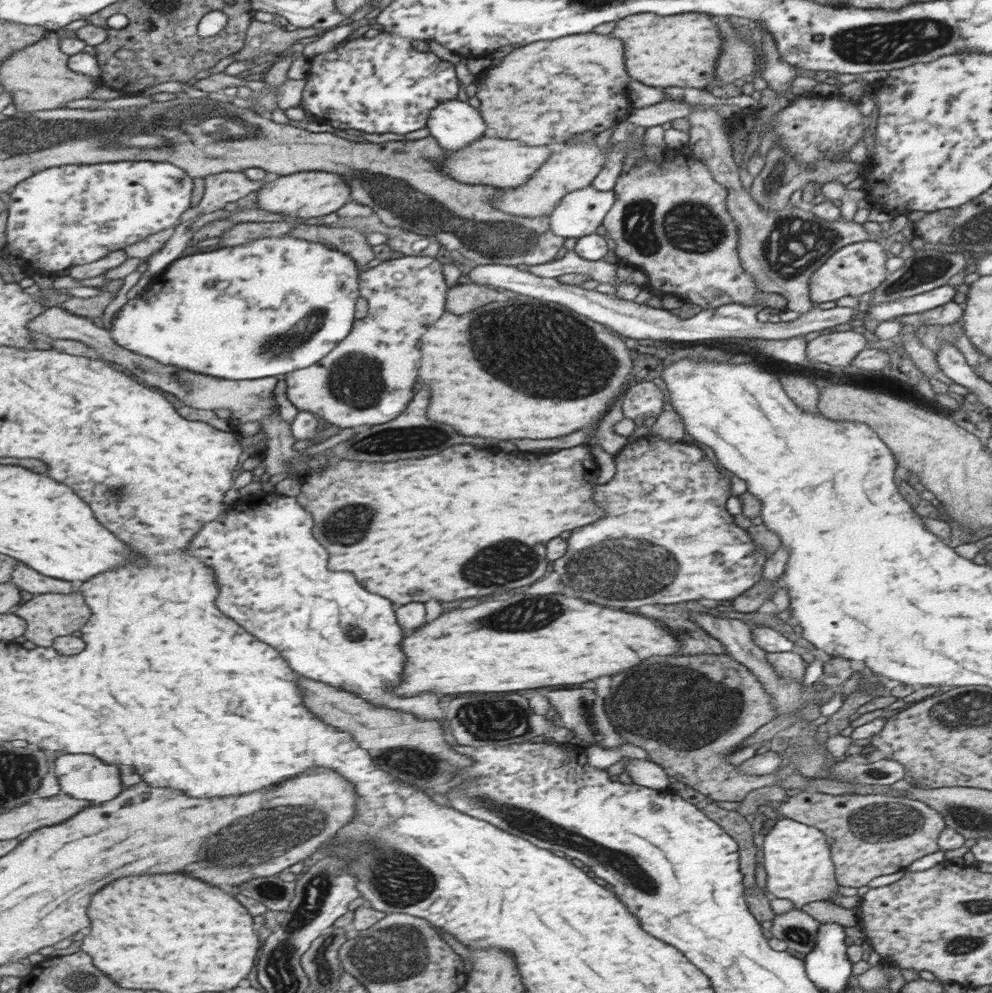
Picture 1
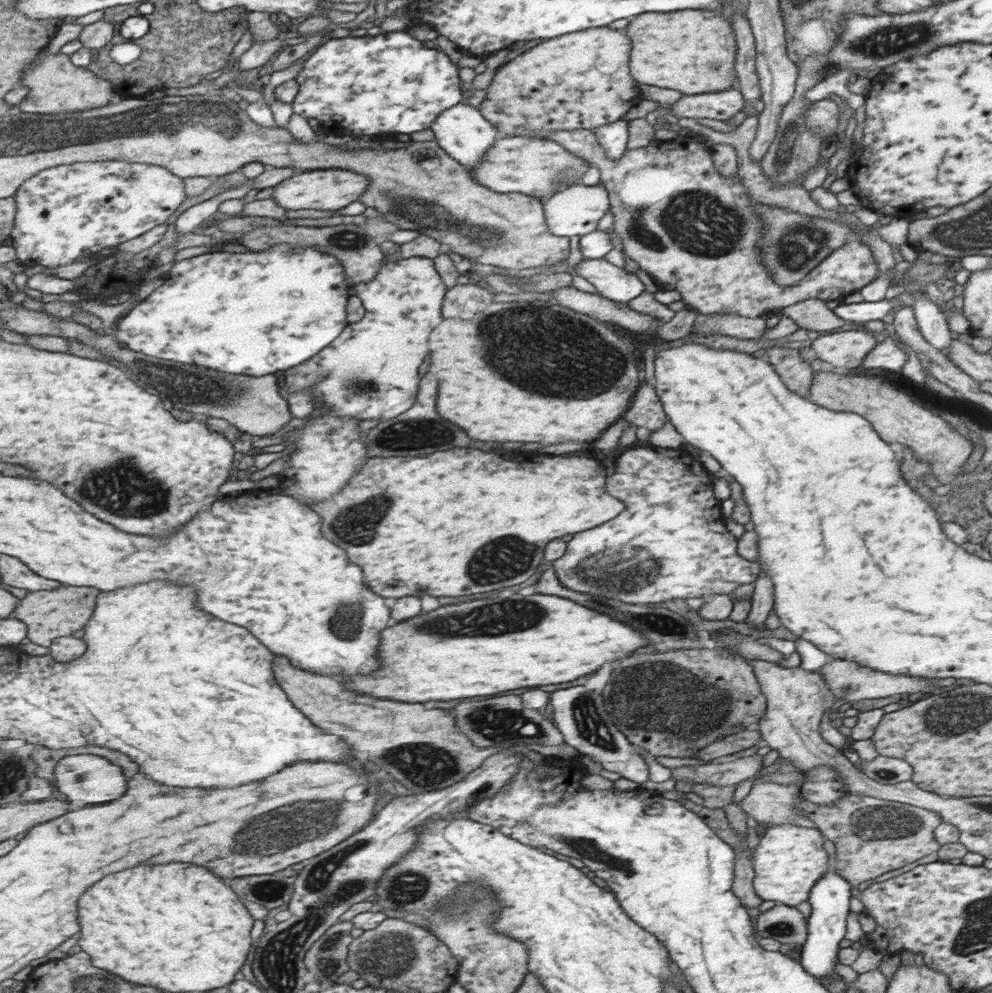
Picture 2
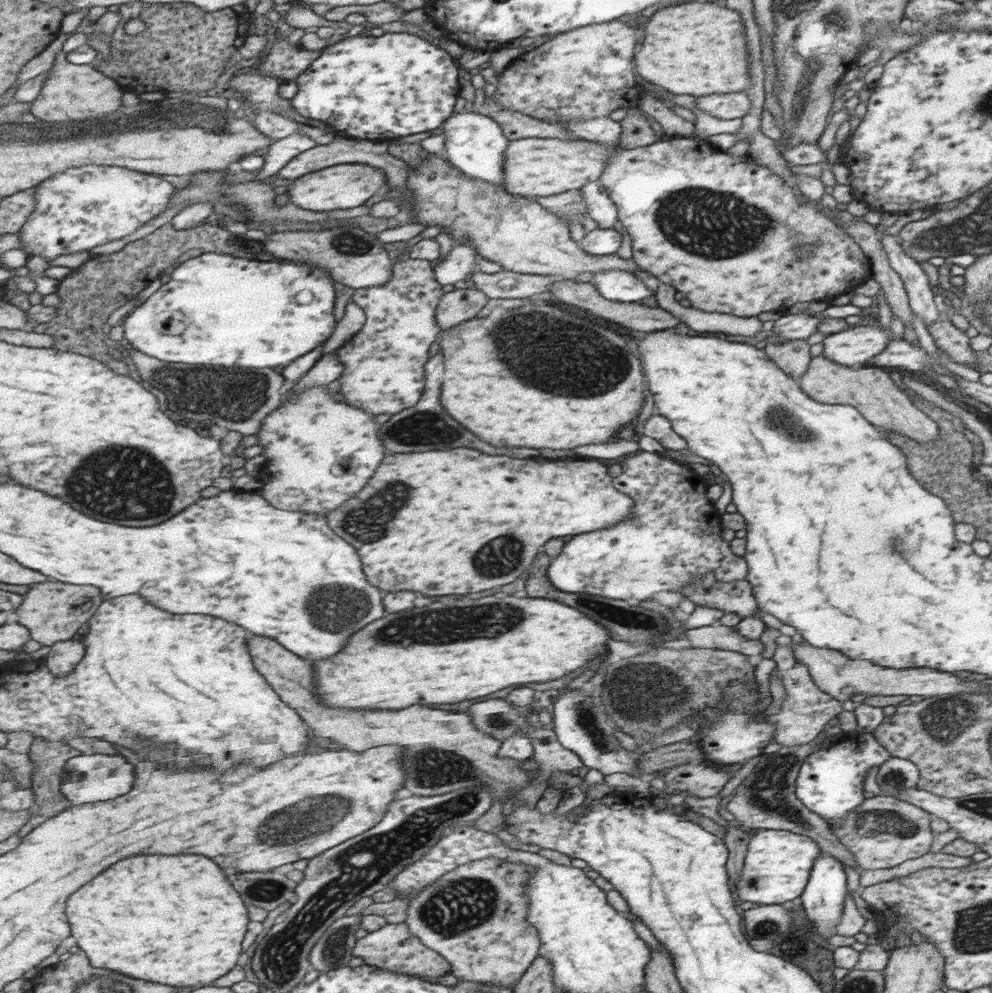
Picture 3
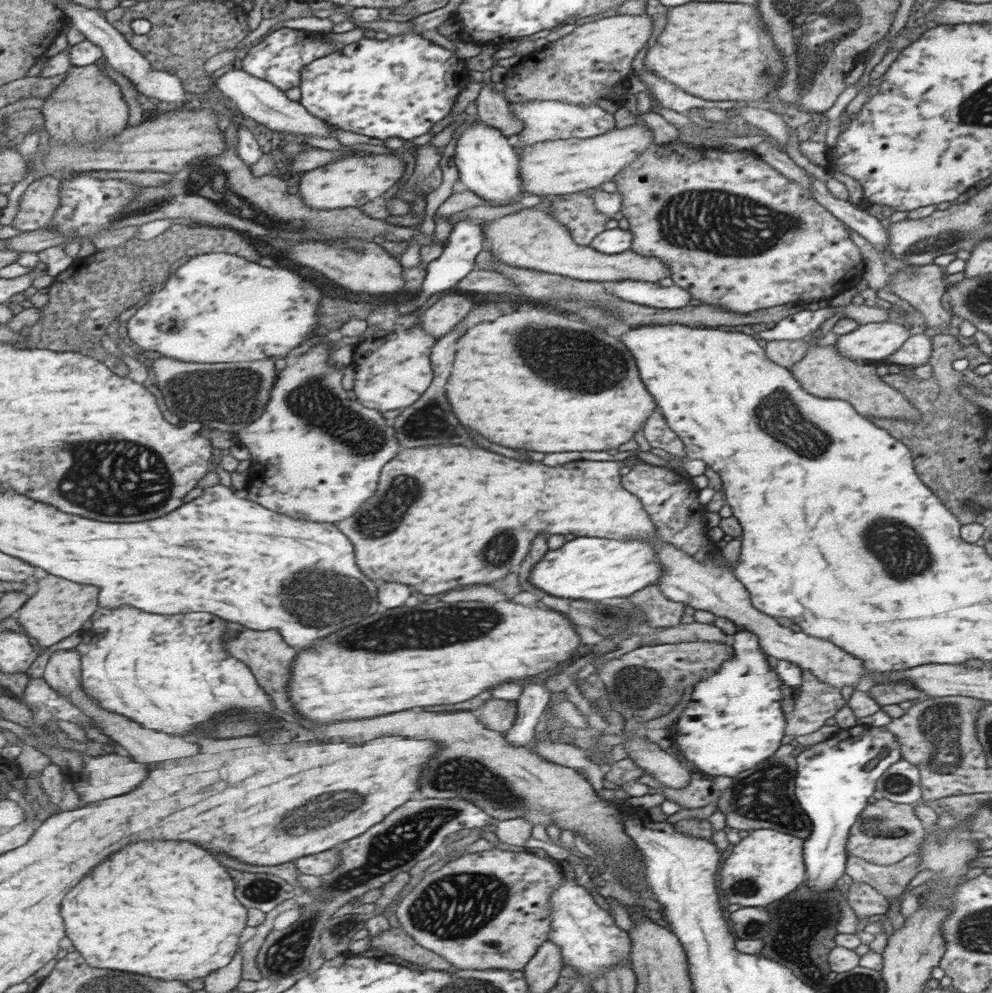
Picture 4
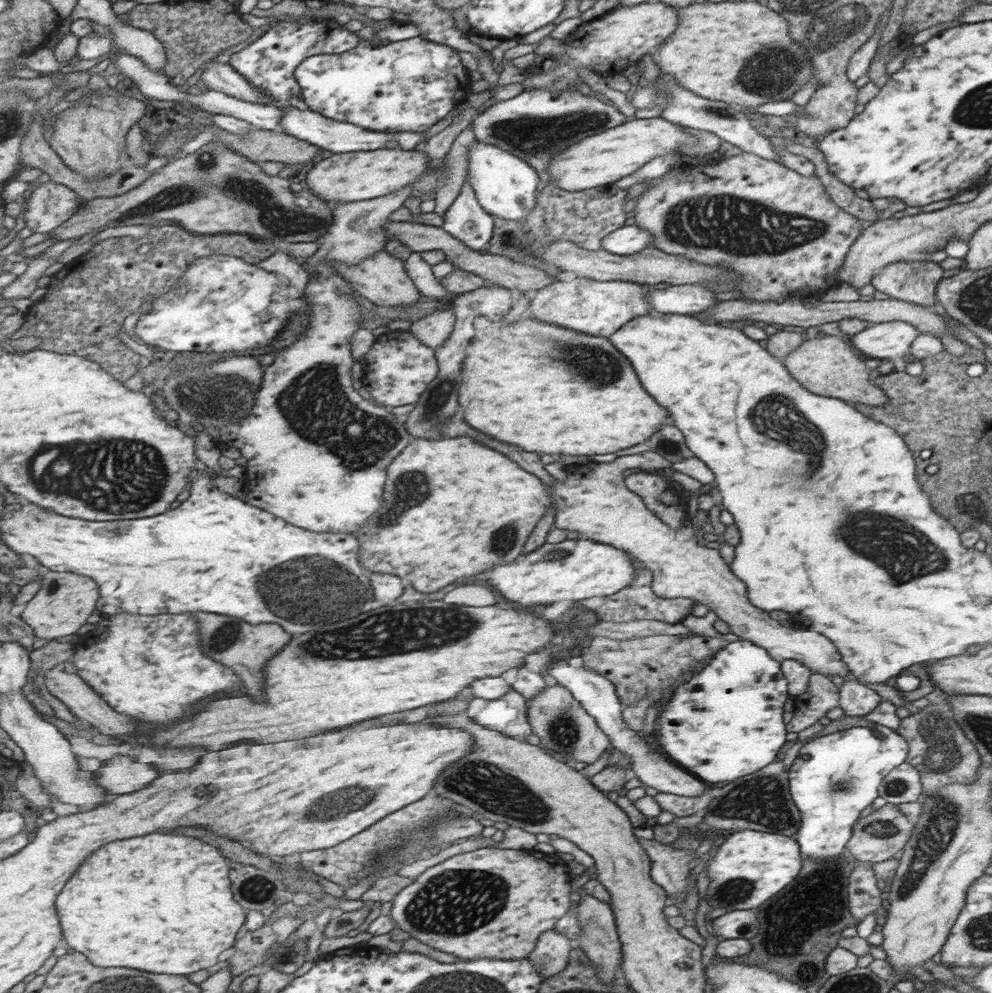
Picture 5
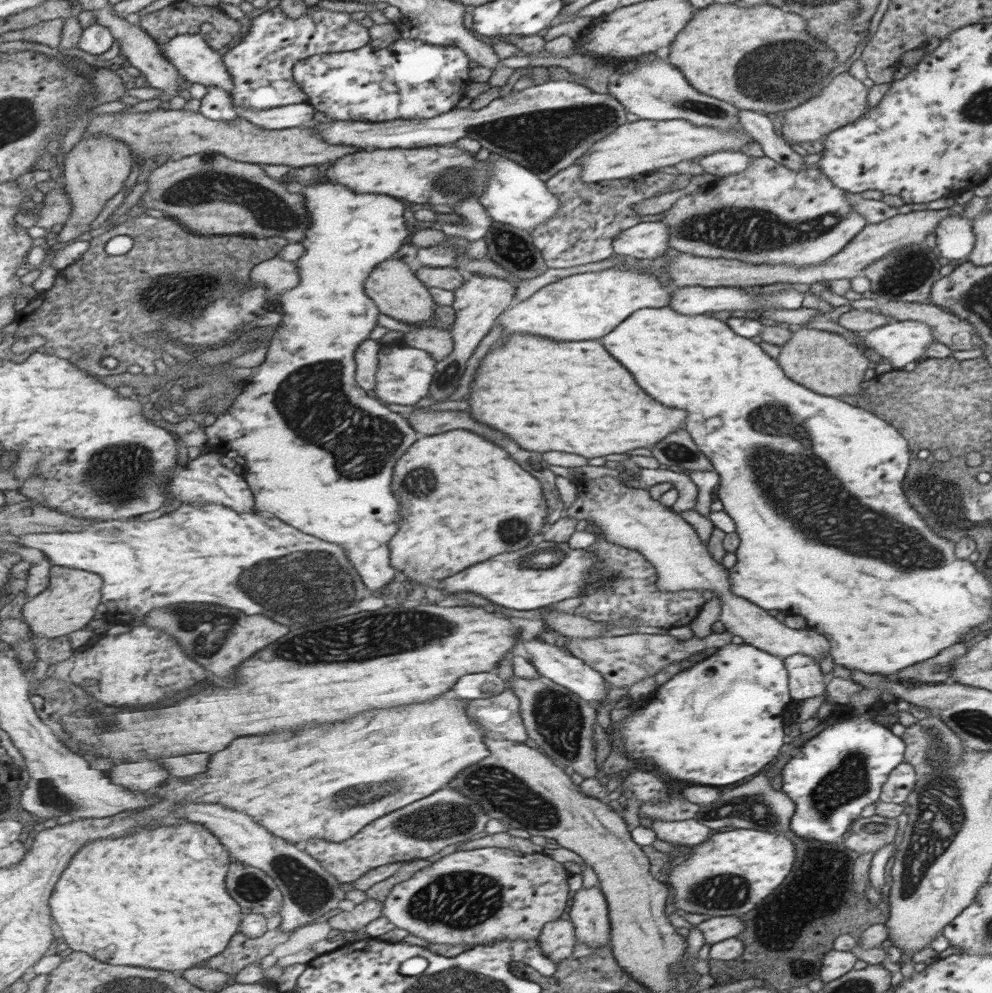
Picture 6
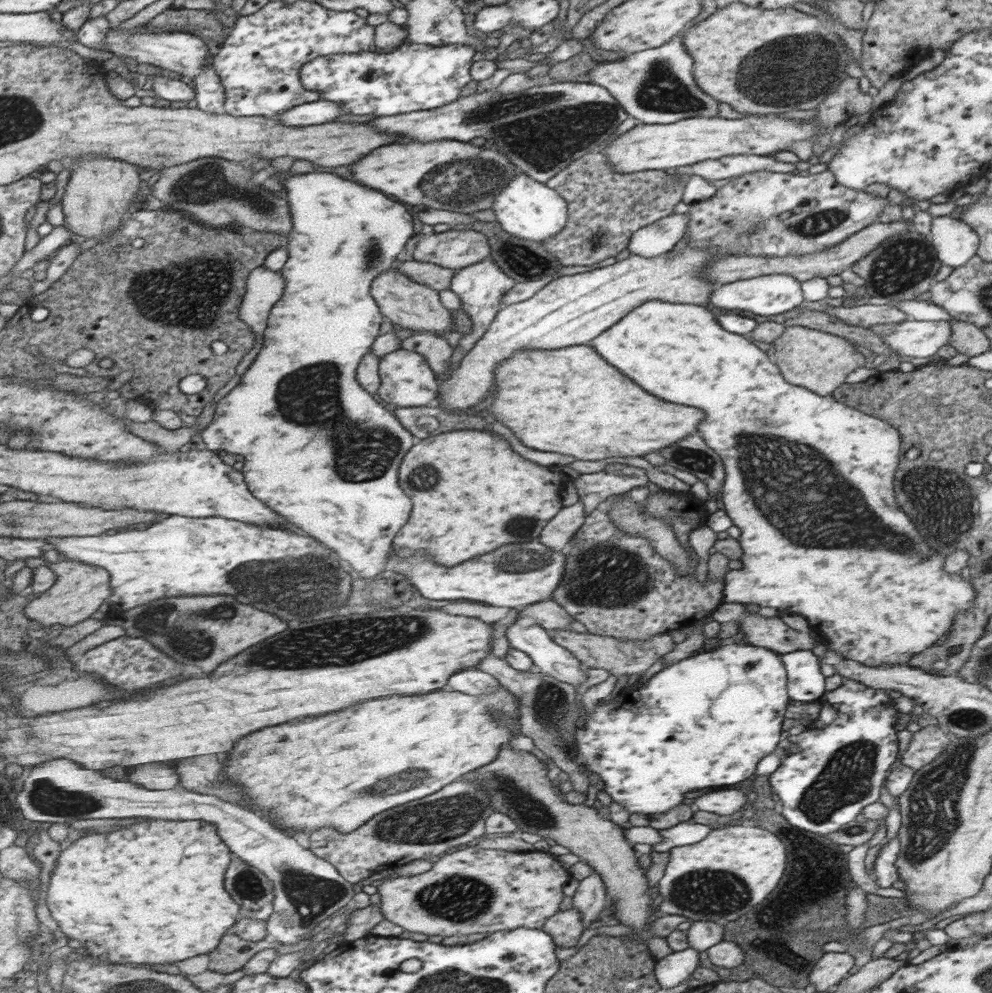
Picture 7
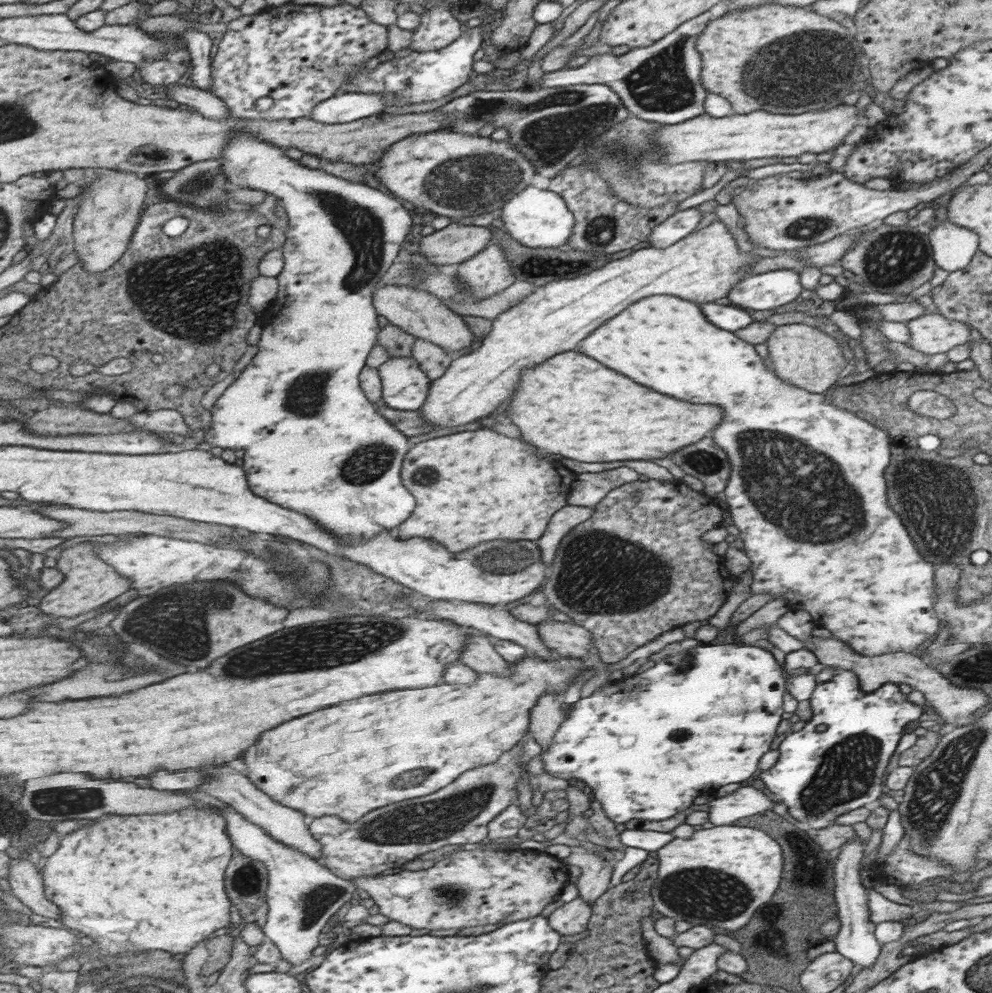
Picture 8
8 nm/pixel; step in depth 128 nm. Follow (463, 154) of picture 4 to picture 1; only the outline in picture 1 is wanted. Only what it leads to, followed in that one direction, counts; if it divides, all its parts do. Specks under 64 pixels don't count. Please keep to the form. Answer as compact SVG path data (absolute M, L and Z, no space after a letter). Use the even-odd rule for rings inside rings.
M459 98L437 103L429 112L427 125L429 134L439 142L444 151L460 150L461 147L468 146L481 136L487 135L488 130L485 120L479 118L479 112L465 102L459 102Z

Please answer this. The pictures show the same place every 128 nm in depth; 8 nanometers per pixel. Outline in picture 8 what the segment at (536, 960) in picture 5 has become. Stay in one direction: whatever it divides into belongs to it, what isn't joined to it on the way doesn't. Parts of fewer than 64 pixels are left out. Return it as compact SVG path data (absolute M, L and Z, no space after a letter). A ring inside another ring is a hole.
M577 896L571 902L564 903L553 910L547 920L548 924L562 937L573 936L585 931L591 917L592 904Z

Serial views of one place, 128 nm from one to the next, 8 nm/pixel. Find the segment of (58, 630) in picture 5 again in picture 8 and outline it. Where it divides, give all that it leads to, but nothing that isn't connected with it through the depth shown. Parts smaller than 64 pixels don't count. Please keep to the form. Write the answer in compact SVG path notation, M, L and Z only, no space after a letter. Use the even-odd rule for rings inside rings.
M77 544L61 551L56 559L56 567L65 573L65 580L57 588L50 590L47 596L43 596L40 607L49 615L60 618L81 616L104 605L111 605L115 596L121 596L131 588L132 580L119 576L119 572L113 570L113 565L103 562L103 558L97 558L95 546Z

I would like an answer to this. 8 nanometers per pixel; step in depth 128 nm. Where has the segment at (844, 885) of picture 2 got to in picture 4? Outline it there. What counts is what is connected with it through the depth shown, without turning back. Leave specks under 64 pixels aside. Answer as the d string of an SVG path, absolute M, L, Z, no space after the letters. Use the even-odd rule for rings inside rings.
M857 724L839 729L829 738L798 750L795 757L794 795L810 820L810 833L804 840L803 859L804 869L807 870L805 884L811 890L821 894L824 891L831 891L837 881L845 880L844 868L847 865L845 842L849 827L867 804L873 804L875 800L873 796L877 796L877 780L882 778L885 770L899 759L901 759L899 741L884 726Z

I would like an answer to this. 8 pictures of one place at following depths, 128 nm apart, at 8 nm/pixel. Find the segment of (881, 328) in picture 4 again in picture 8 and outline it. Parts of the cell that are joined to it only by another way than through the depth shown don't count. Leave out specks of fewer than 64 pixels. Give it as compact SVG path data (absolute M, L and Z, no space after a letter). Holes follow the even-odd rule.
M937 311L925 313L906 323L909 331L908 346L921 353L932 355L946 353L971 338L969 325L949 319Z

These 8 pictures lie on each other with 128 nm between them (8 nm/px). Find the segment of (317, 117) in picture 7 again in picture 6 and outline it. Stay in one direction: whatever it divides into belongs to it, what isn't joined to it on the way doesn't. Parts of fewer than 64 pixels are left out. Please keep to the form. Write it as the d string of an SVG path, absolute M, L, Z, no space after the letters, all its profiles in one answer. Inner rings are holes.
M309 102L270 108L264 111L235 107L238 111L238 116L244 116L253 124L265 130L283 130L284 128L307 126L307 123L313 122L316 109Z

